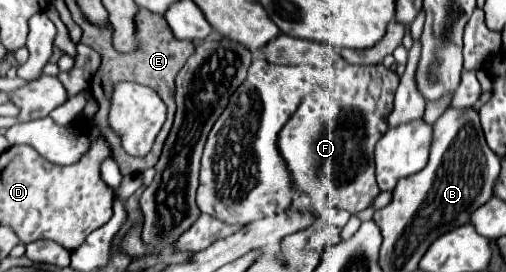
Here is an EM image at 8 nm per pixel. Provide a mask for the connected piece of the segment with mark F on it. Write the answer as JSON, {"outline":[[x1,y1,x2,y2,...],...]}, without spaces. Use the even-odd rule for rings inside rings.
{"outline":[[277,35,273,43,267,43,261,49,261,55,273,63,273,65,289,65,289,63,311,63,327,73,329,87,317,87,311,95,301,99,299,109,295,115,285,123,285,127,279,133,279,151,291,171,293,185,297,191,309,193,313,201,331,201,333,207,345,209,349,213,359,213,367,207,371,207,373,199,381,193,375,181,375,167,373,167,373,155,371,149,379,141,379,137,387,131,387,115,393,109,393,95,399,85,399,75,393,69,387,69,383,63,377,63,373,67,363,65,351,65,341,59,341,55,329,47,327,43,313,43,313,41,301,41,297,37]]}

